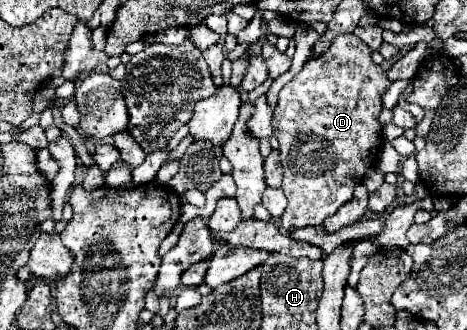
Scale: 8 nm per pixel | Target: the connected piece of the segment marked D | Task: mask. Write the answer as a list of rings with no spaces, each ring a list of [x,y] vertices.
[[[342,34],[334,38],[332,46],[320,58],[308,60],[304,70],[280,92],[272,128],[280,142],[280,158],[284,166],[282,190],[288,198],[288,206],[280,222],[282,230],[288,234],[306,226],[320,226],[324,218],[336,214],[338,208],[352,198],[354,188],[380,156],[384,126],[378,122],[378,114],[382,112],[382,92],[390,86],[390,80],[386,78],[386,72],[372,62],[370,54],[372,50],[354,34]]]

